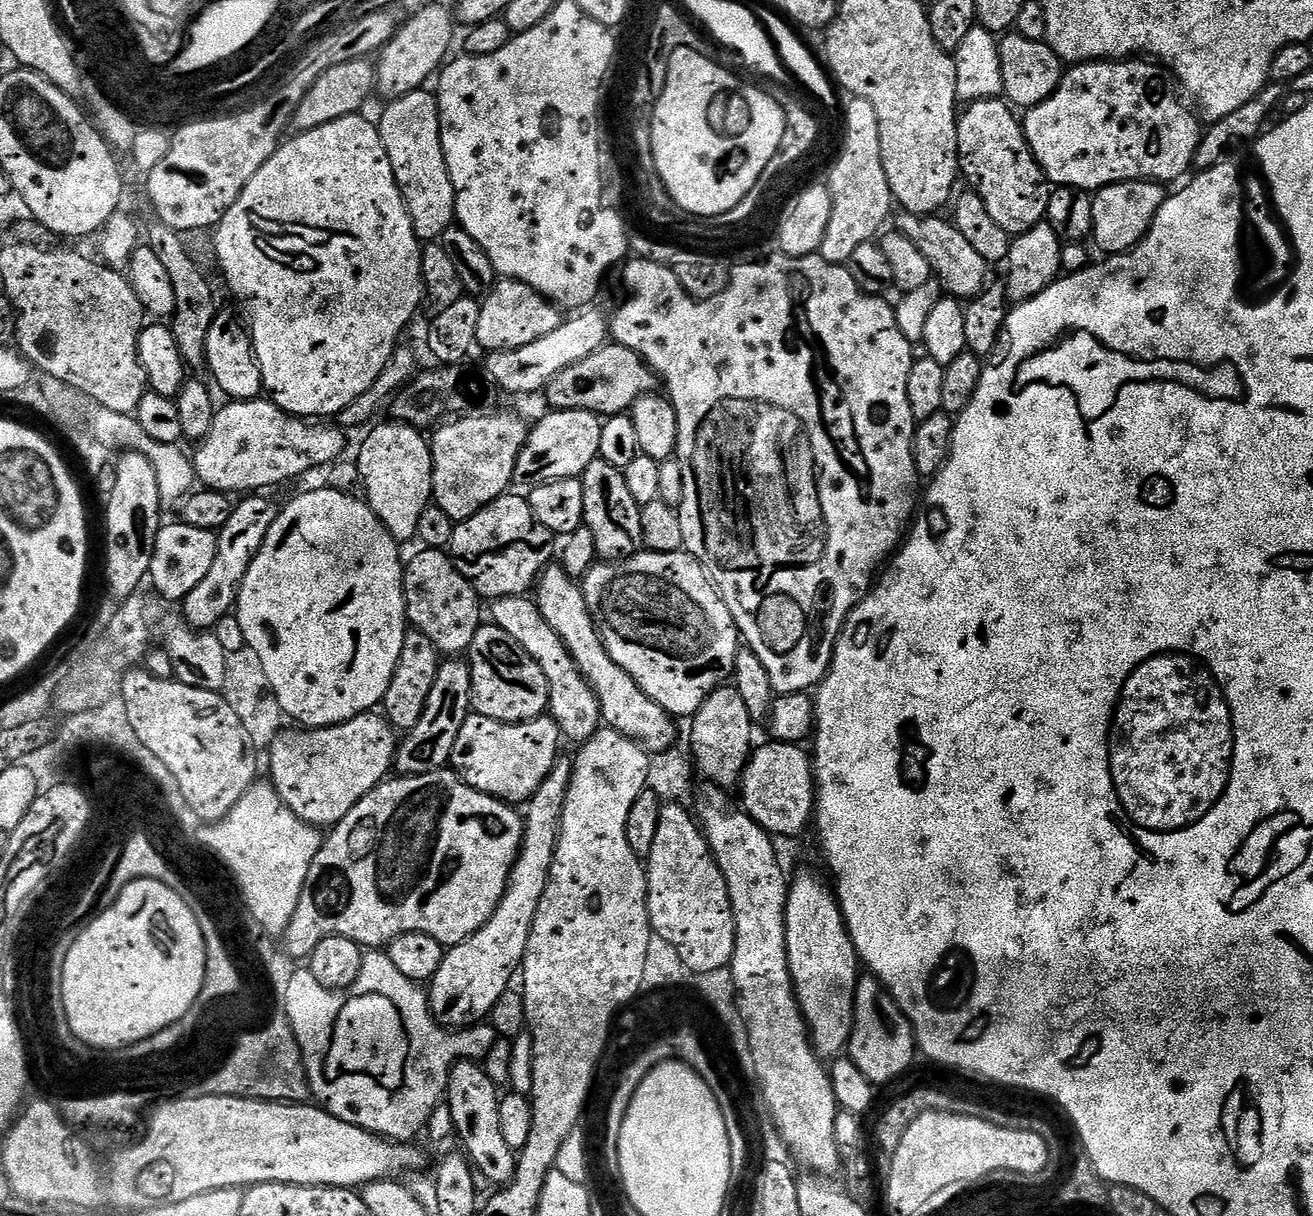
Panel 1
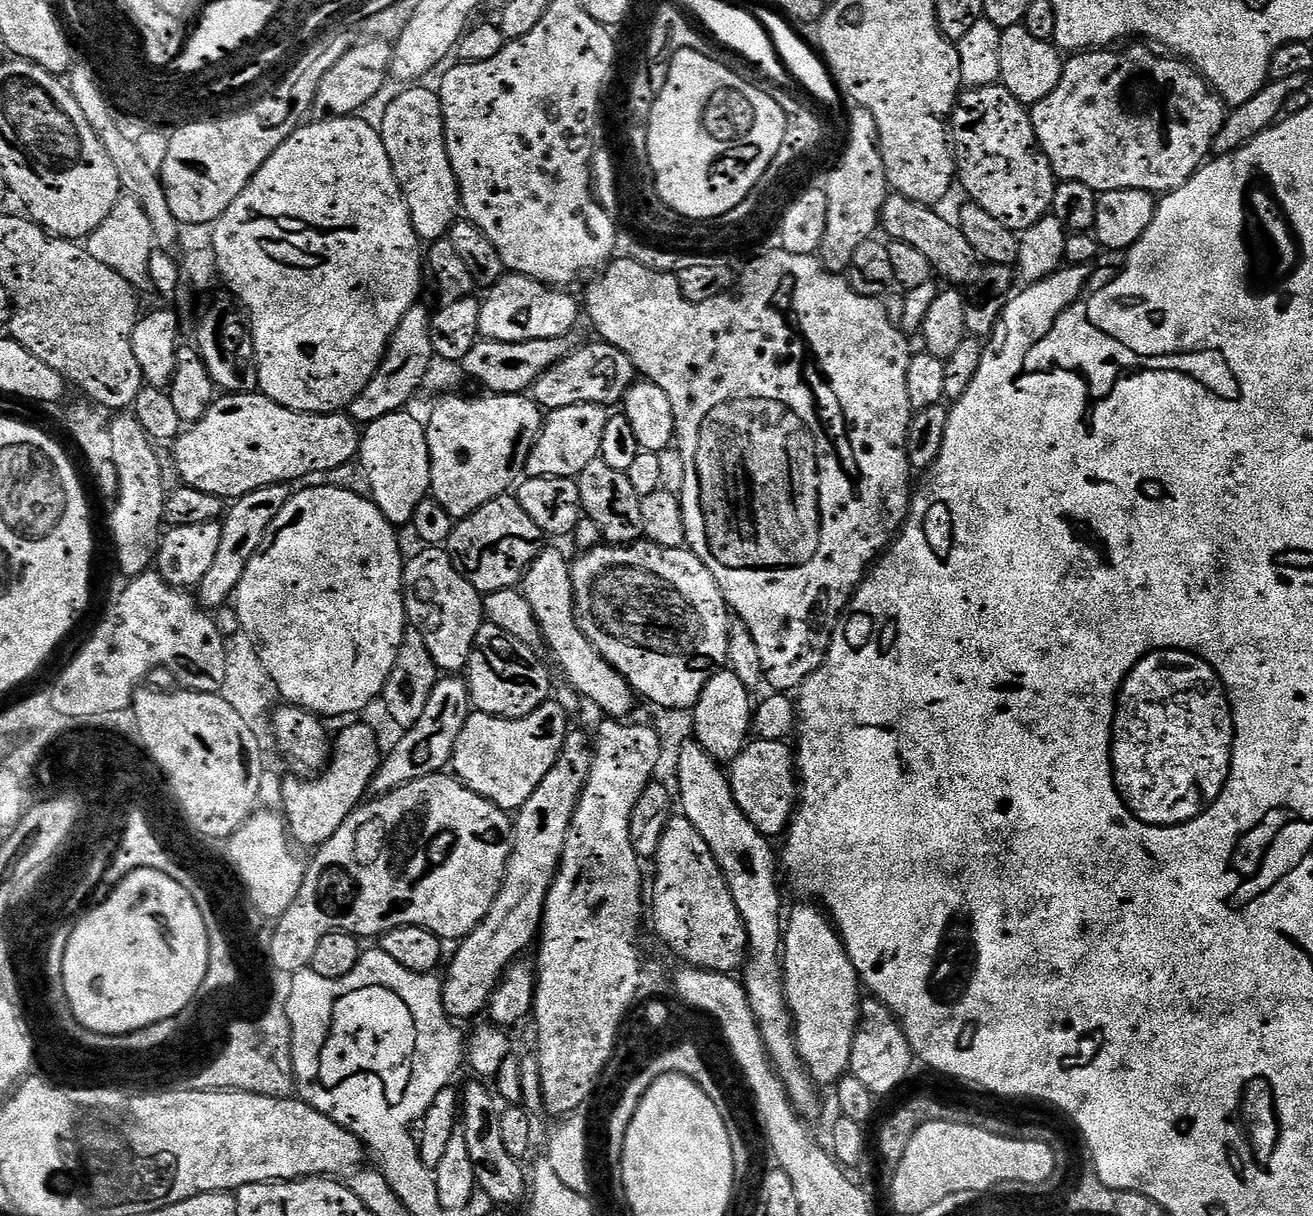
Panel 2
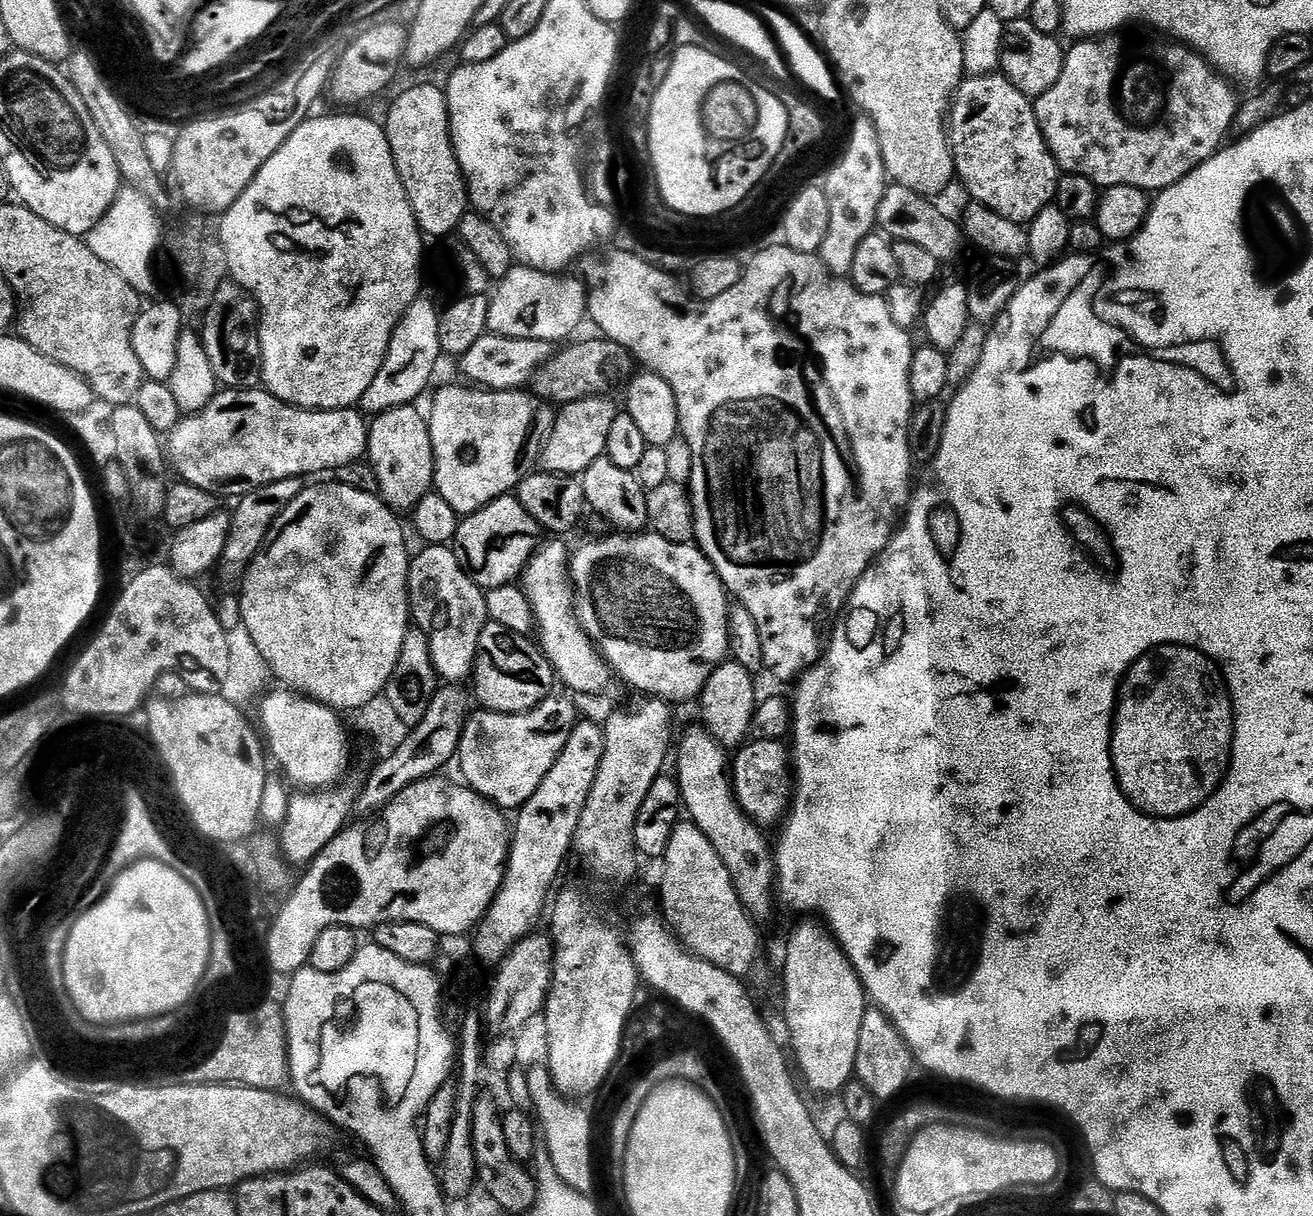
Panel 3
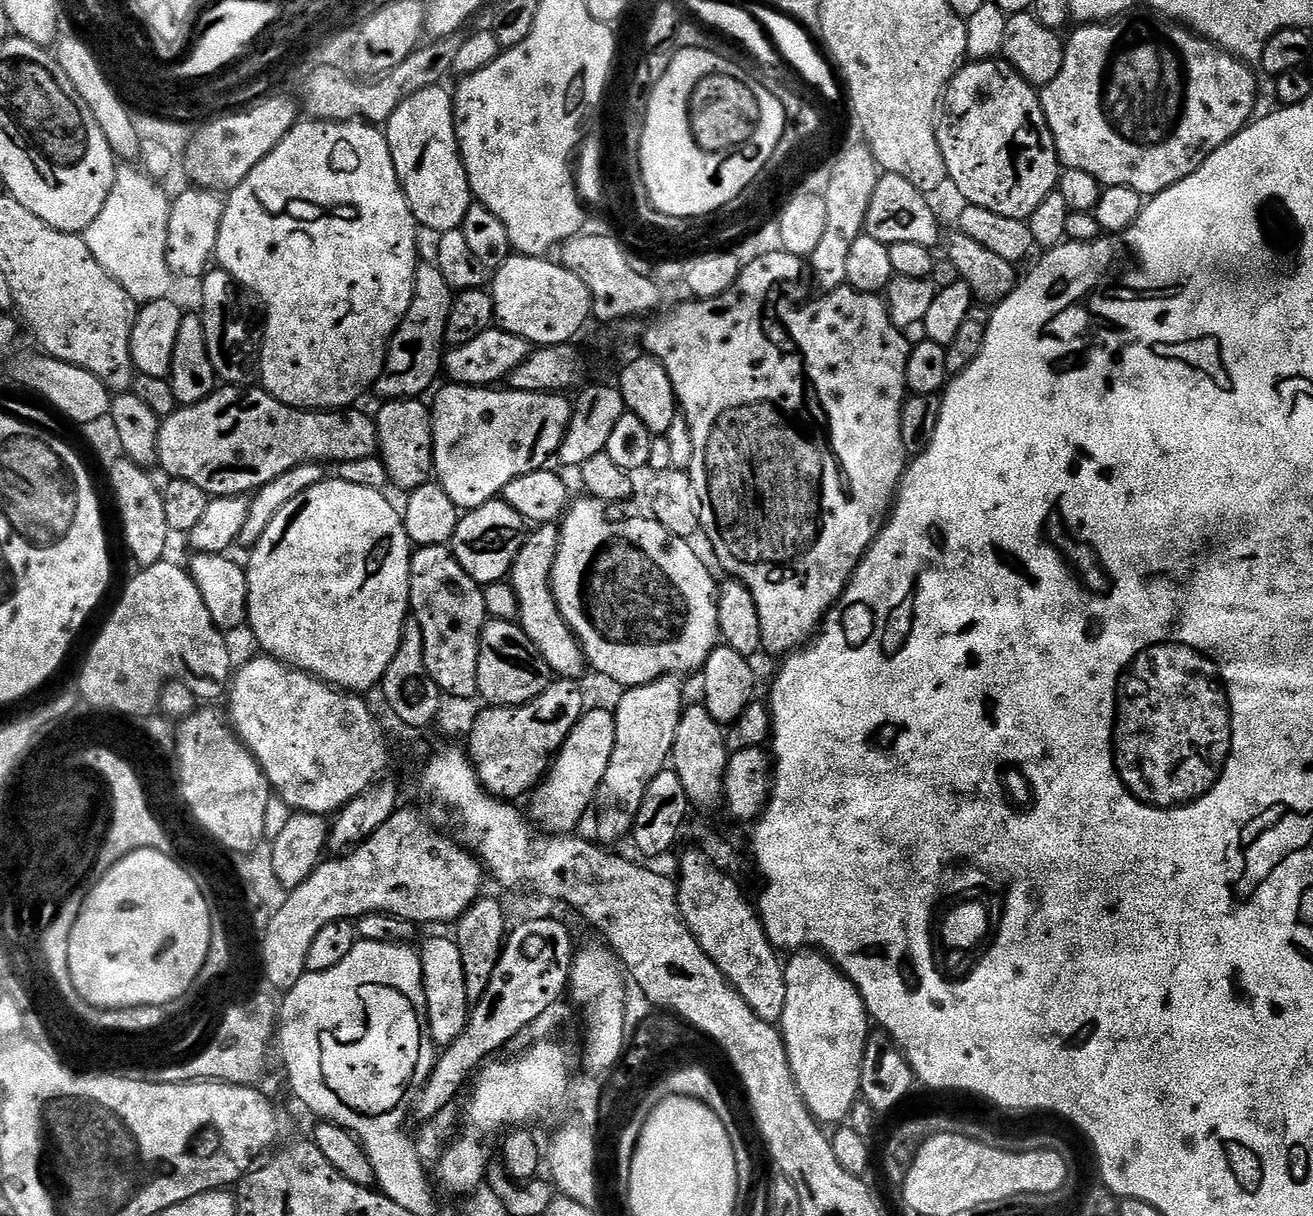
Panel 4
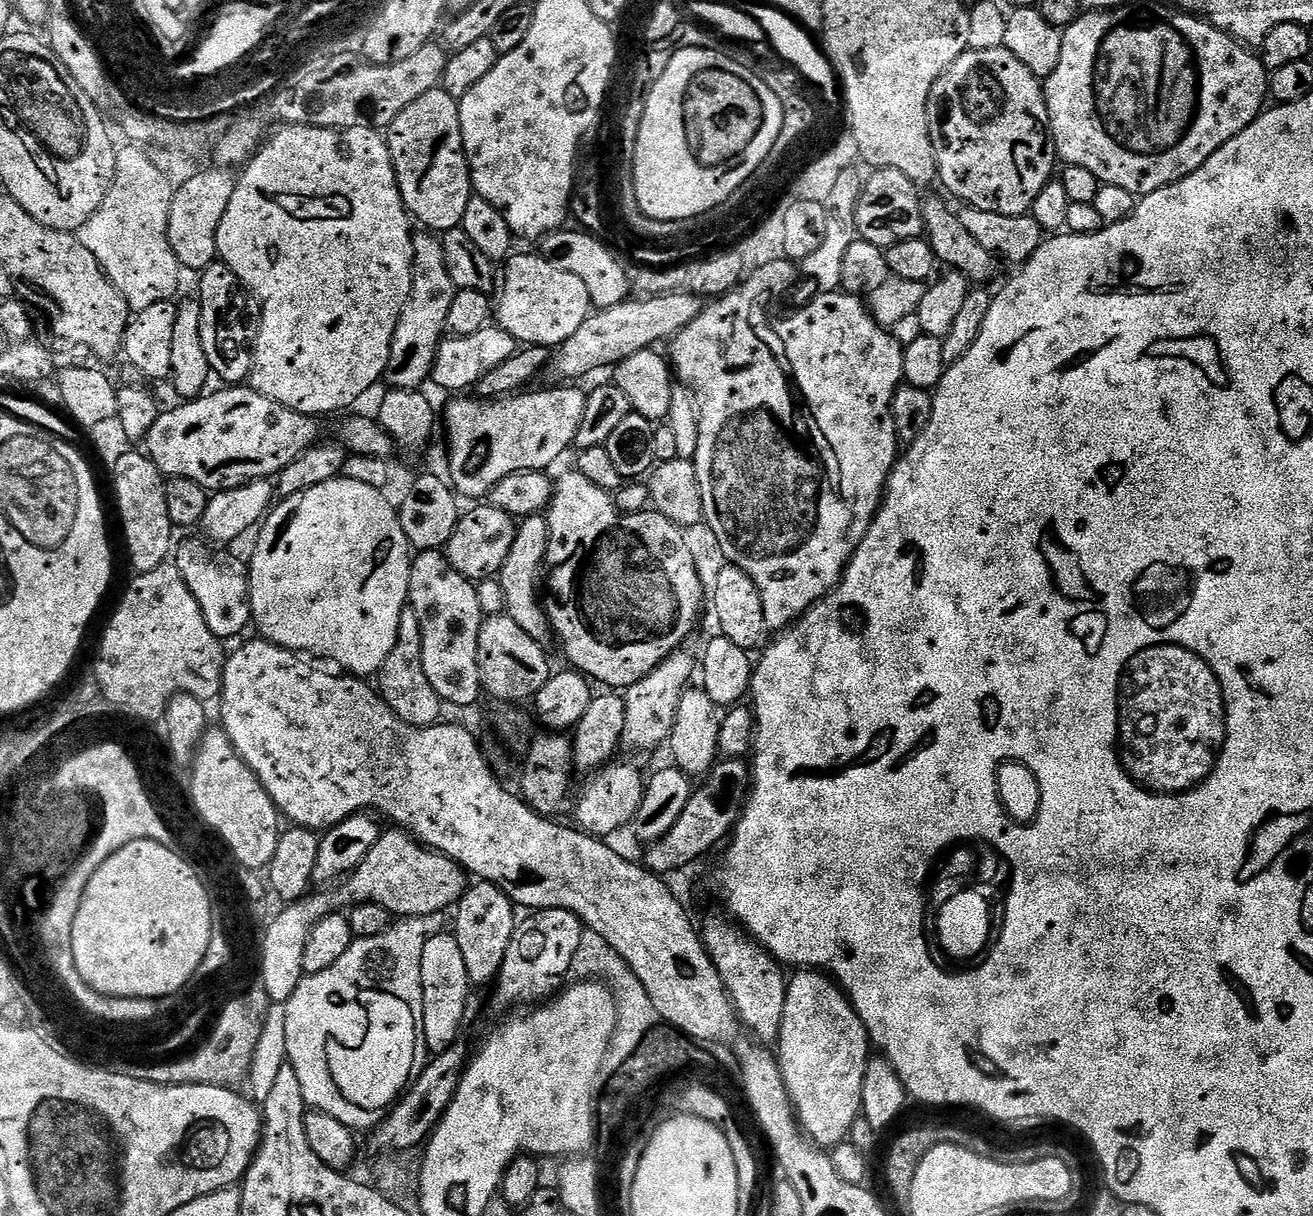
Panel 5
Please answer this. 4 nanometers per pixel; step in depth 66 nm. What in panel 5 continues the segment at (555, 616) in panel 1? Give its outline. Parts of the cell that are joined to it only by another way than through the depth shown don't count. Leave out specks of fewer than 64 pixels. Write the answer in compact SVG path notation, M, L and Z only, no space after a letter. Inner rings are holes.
M547 515L525 516L517 523L514 546L510 546L510 554L506 554L506 562L500 567L498 579L504 595L506 614L534 638L534 642L545 646L551 645L553 625L548 619L545 605L536 597L536 575L541 575L545 567L544 559L548 553L550 542L550 526Z

